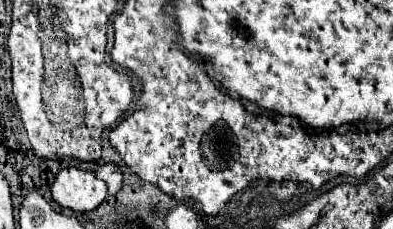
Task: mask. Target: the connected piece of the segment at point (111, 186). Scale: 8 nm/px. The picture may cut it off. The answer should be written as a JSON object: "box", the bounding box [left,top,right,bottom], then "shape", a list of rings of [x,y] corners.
{"box":[96,164,122,194],"shape":[[[102,164],[96,170],[96,176],[106,182],[108,194],[118,194],[118,190],[122,186],[122,172],[120,172],[120,168],[116,164]]]}

